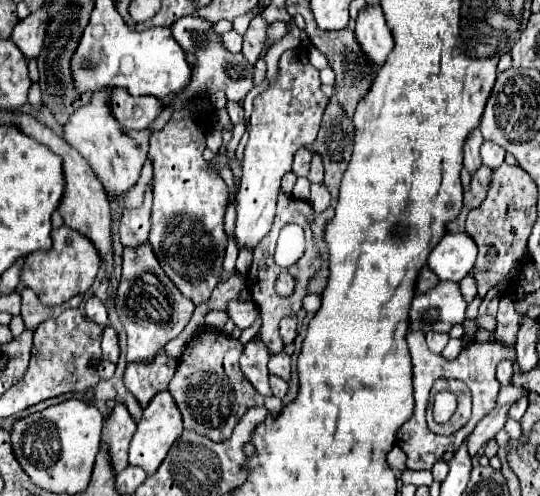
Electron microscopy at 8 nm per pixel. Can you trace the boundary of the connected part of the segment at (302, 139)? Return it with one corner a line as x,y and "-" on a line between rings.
299,46
283,52
279,58
277,84
255,98
253,114
249,118
249,142
245,146
245,158
241,164
243,178
237,194
235,240
239,248
255,248
257,242
269,232
275,216
275,200
281,188
281,178
291,170
293,154
301,146
315,142
327,104
329,98
321,90
319,70
309,62
307,50

